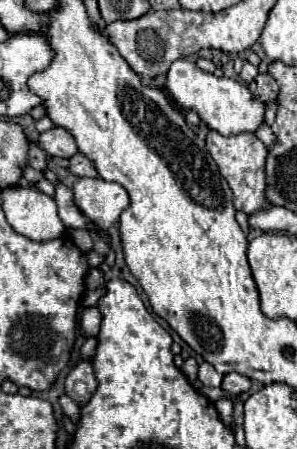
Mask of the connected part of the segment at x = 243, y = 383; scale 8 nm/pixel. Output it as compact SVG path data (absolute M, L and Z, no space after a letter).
M227 373L221 387L227 391L227 393L233 393L233 395L239 395L239 393L245 393L251 389L251 379L245 377L245 375L239 375L239 373Z

